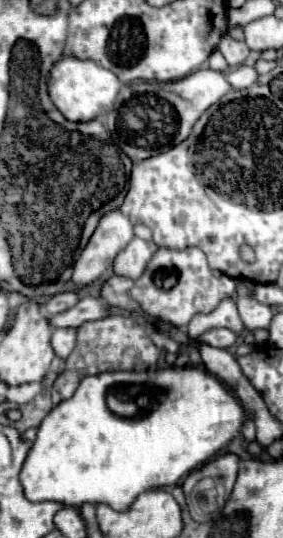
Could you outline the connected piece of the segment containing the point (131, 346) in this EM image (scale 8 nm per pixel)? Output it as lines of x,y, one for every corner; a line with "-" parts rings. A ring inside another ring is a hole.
107,315
97,321
87,321
77,329
77,345
73,353
67,359
67,367
63,375
57,377
53,385
53,405
59,405
61,401
69,399
79,381
87,375
95,375
101,371
145,371
149,365
157,363
161,351
157,345
147,337
147,329
143,323
135,323
131,317
123,315

